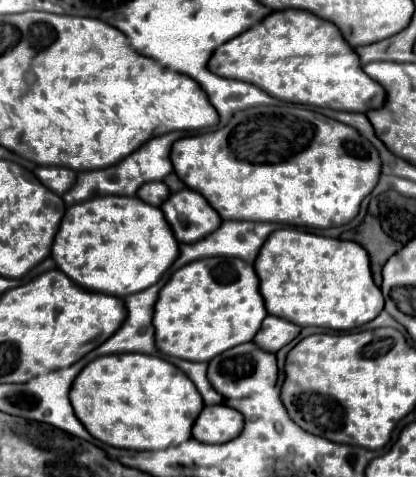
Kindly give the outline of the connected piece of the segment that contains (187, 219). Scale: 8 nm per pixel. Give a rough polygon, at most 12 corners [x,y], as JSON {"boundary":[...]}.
{"boundary":[[190,188],[160,208],[178,242],[202,240],[222,224]]}

